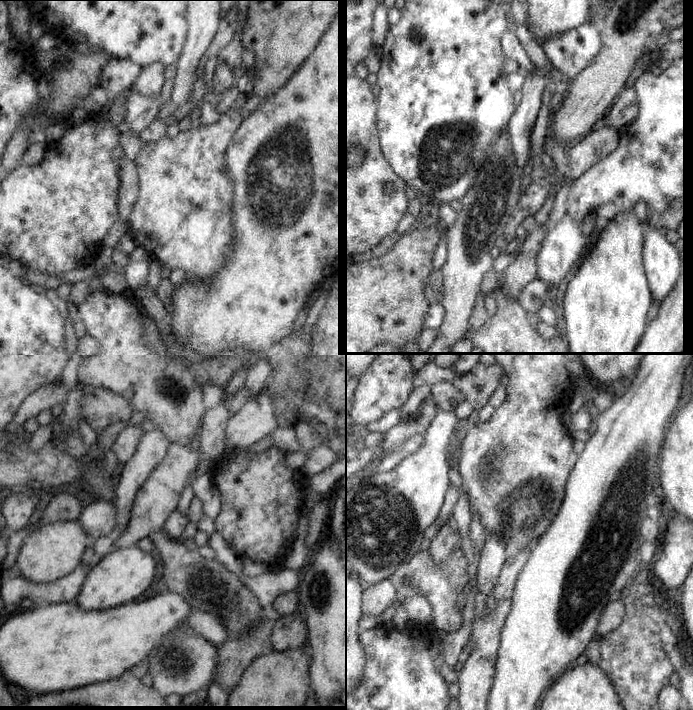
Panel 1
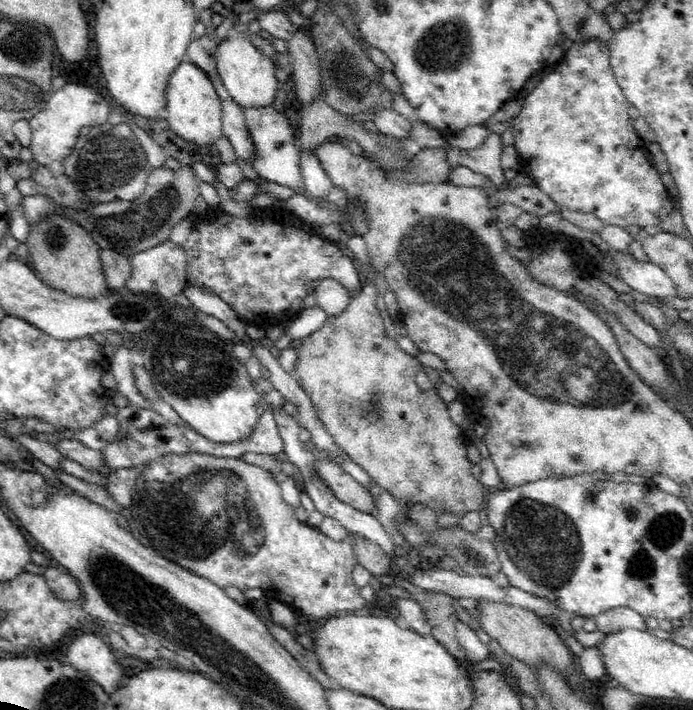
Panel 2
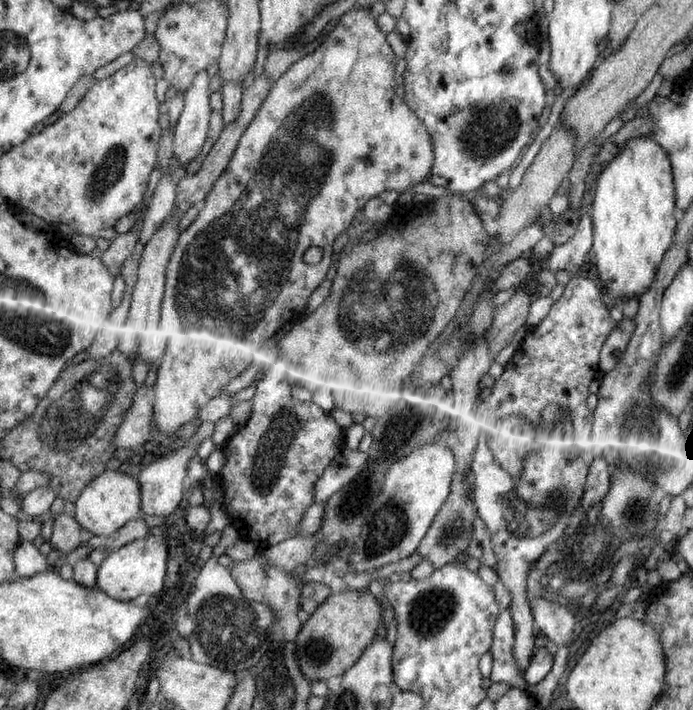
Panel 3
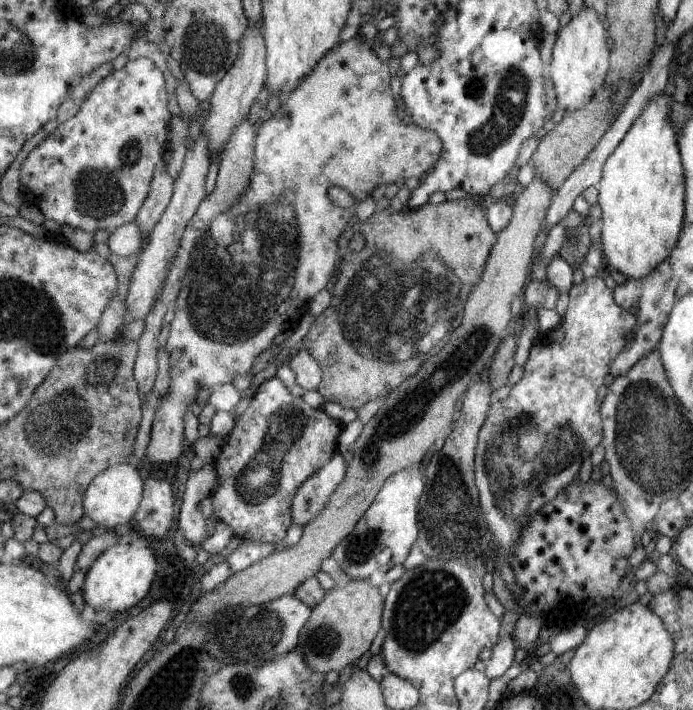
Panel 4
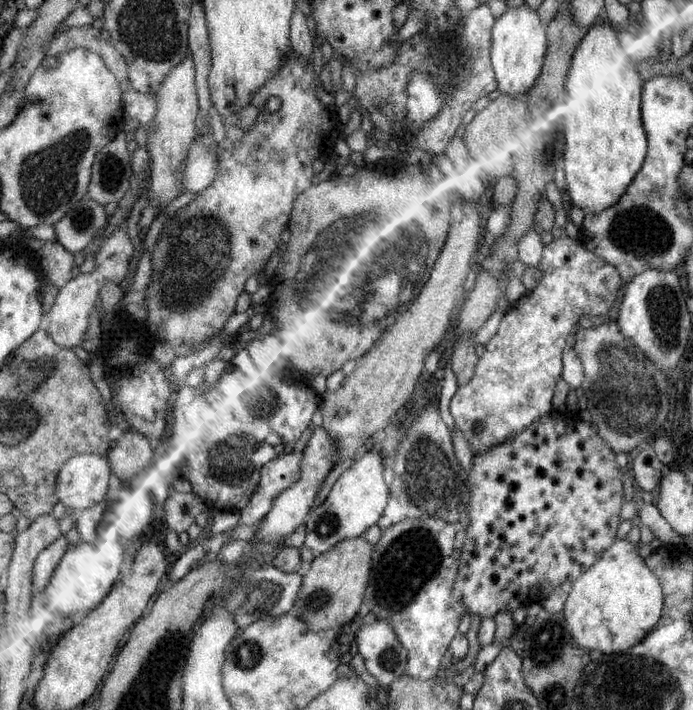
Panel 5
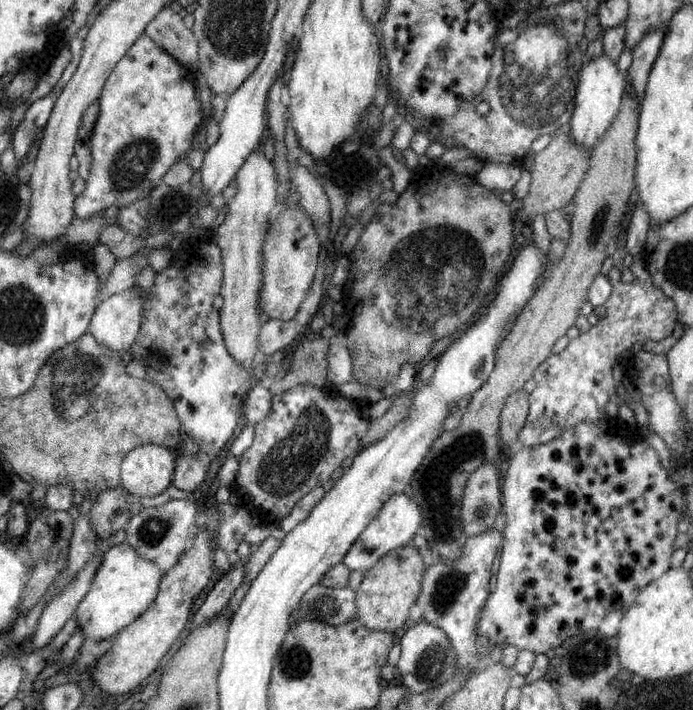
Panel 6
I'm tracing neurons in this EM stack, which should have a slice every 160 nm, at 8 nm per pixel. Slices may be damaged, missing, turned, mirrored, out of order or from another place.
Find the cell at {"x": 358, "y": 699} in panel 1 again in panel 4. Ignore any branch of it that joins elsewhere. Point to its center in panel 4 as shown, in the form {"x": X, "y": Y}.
{"x": 435, "y": 623}

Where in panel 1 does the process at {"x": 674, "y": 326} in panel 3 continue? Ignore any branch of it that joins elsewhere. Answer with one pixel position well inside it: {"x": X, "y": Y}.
{"x": 662, "y": 261}

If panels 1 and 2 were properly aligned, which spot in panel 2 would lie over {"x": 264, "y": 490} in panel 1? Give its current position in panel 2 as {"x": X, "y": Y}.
{"x": 254, "y": 273}

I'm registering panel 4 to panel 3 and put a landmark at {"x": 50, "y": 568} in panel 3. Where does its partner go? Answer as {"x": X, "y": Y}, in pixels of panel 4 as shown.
{"x": 43, "y": 567}

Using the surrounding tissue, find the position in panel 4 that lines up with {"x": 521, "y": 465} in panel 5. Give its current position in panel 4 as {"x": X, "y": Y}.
{"x": 547, "y": 509}

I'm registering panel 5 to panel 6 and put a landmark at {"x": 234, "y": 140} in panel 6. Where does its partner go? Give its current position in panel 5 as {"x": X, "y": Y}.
{"x": 159, "y": 140}

